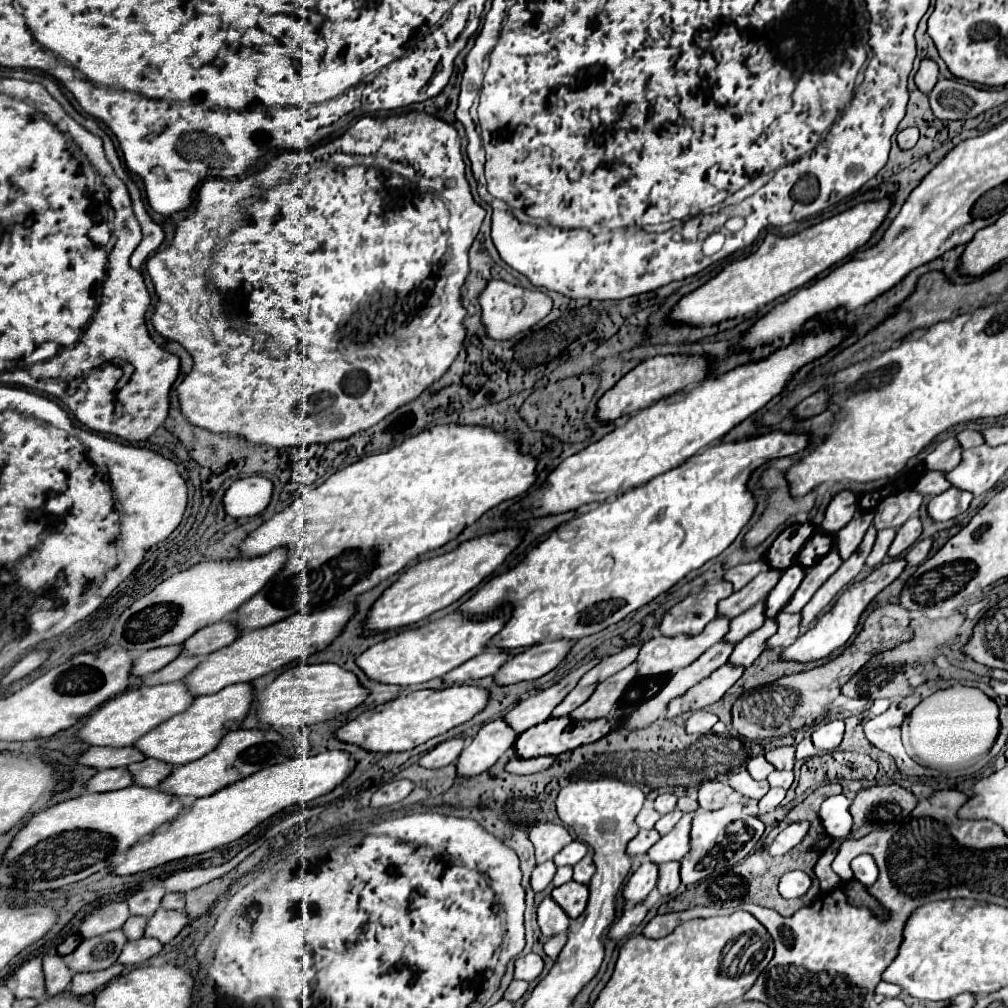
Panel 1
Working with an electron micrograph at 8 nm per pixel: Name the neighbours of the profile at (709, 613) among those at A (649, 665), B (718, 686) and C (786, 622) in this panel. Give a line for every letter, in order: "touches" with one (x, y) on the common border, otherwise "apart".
A: touches (688, 635)
B: apart
C: apart

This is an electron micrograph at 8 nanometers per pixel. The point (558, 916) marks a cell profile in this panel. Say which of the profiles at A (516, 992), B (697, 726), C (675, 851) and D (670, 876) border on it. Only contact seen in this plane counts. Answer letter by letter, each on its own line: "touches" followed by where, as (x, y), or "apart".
A: apart
B: apart
C: apart
D: apart

